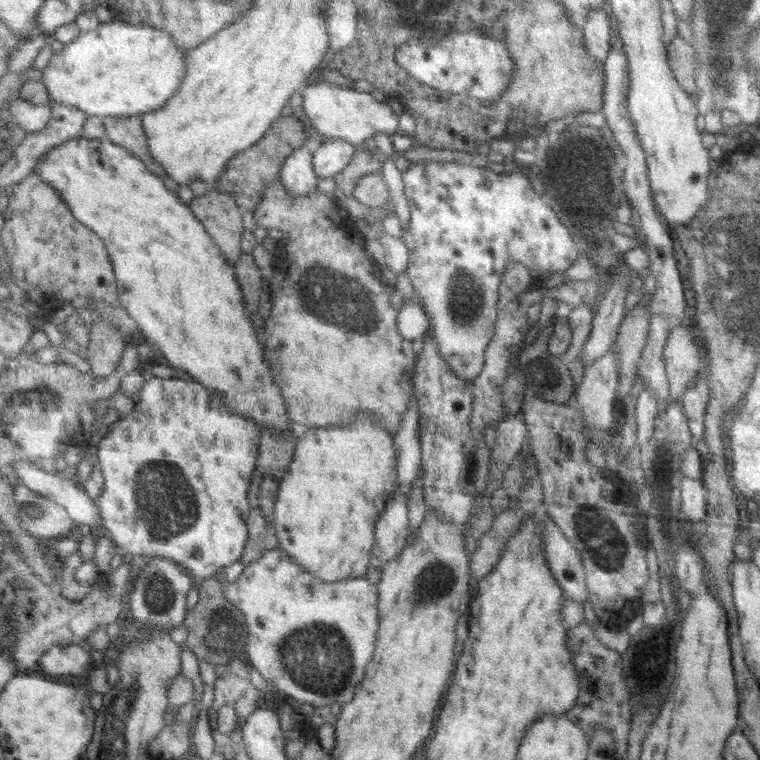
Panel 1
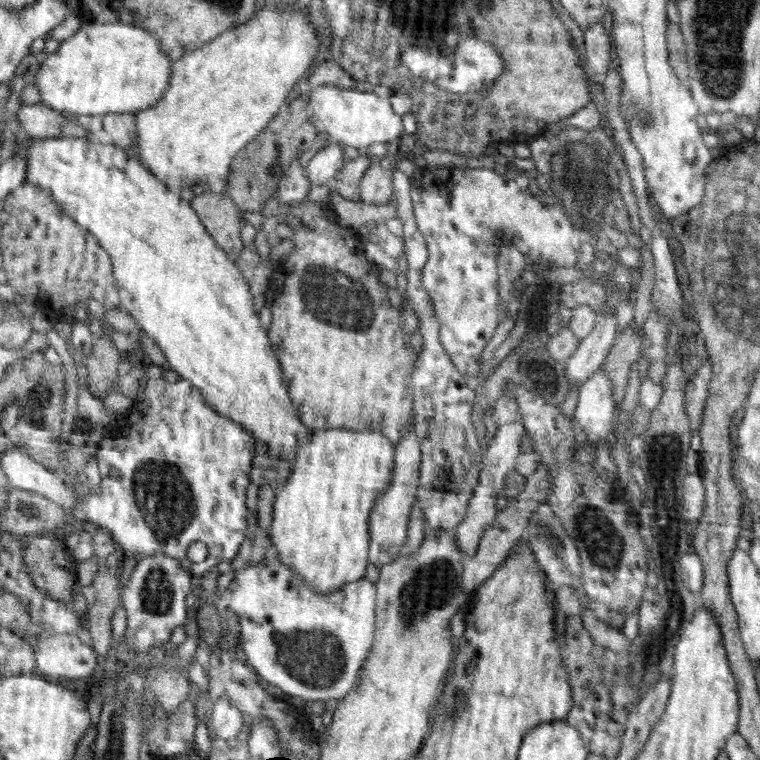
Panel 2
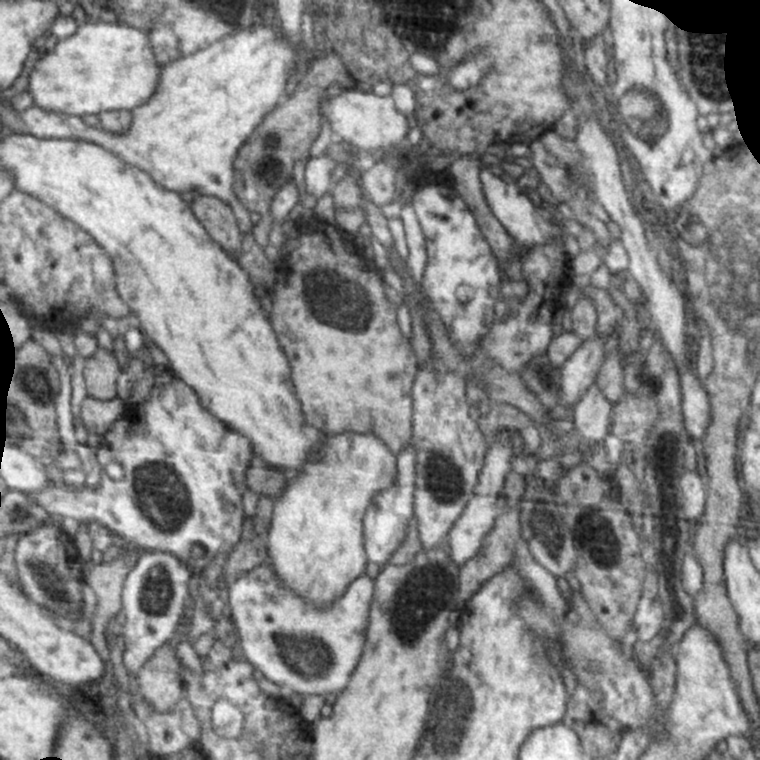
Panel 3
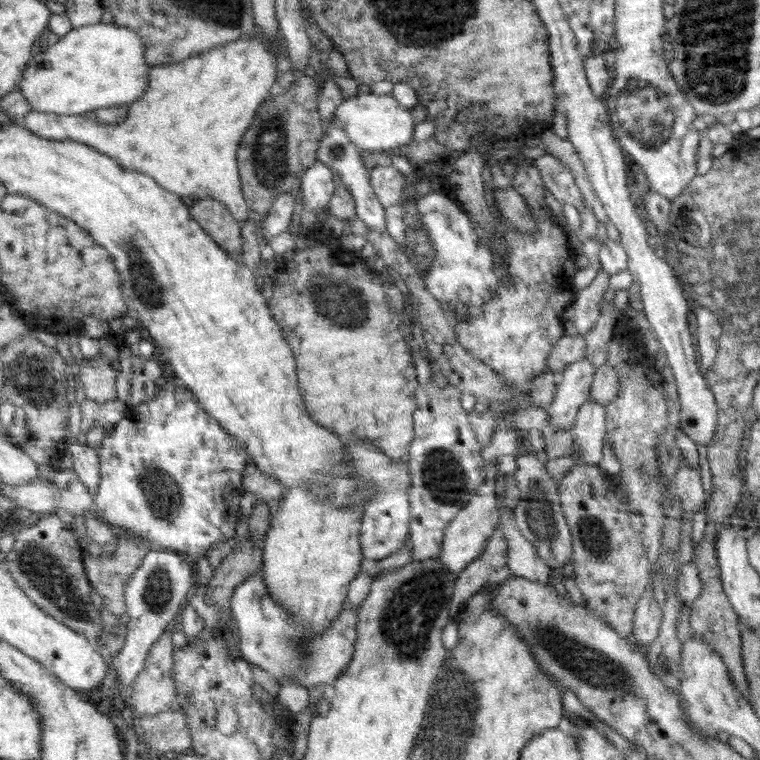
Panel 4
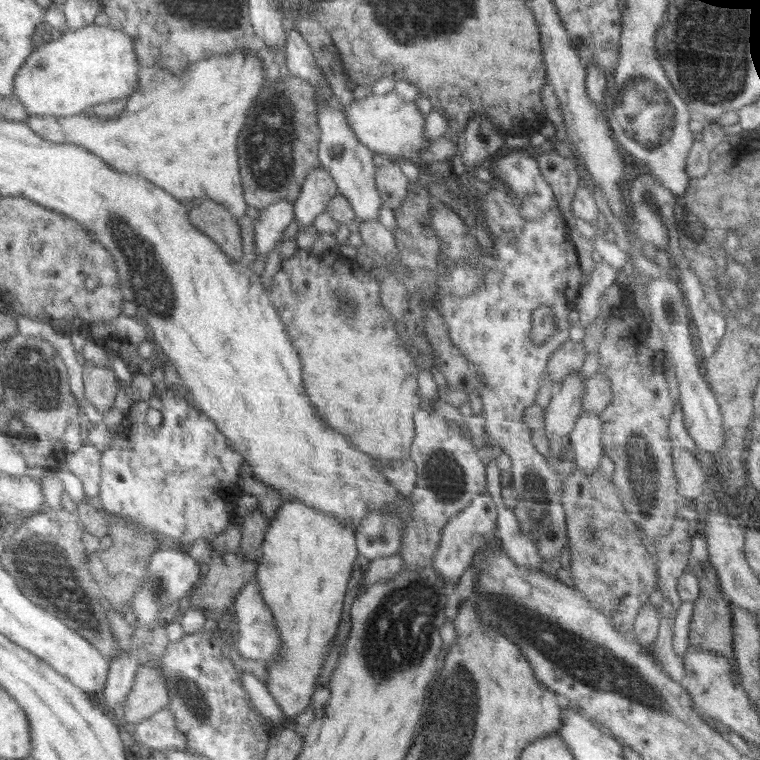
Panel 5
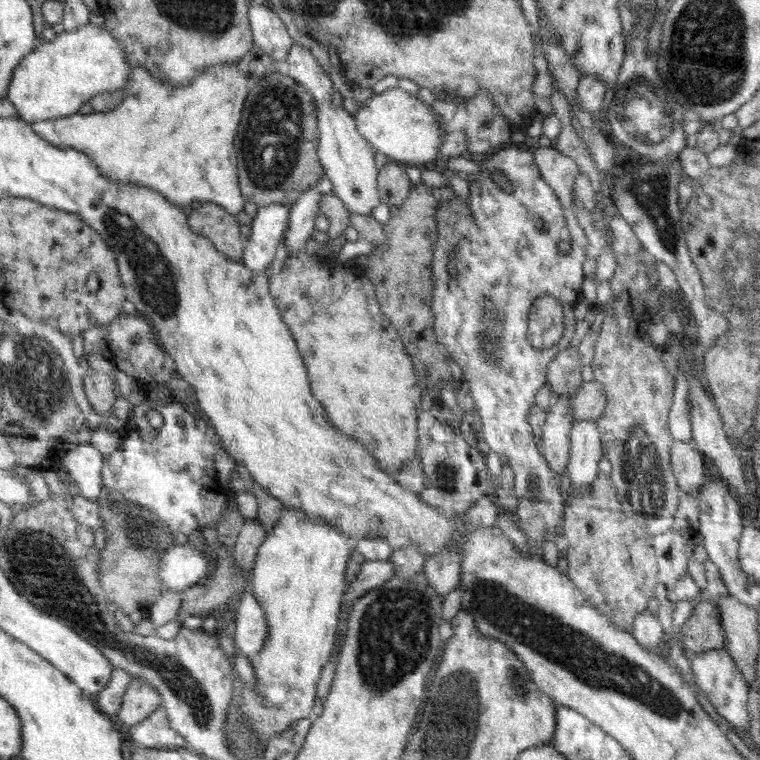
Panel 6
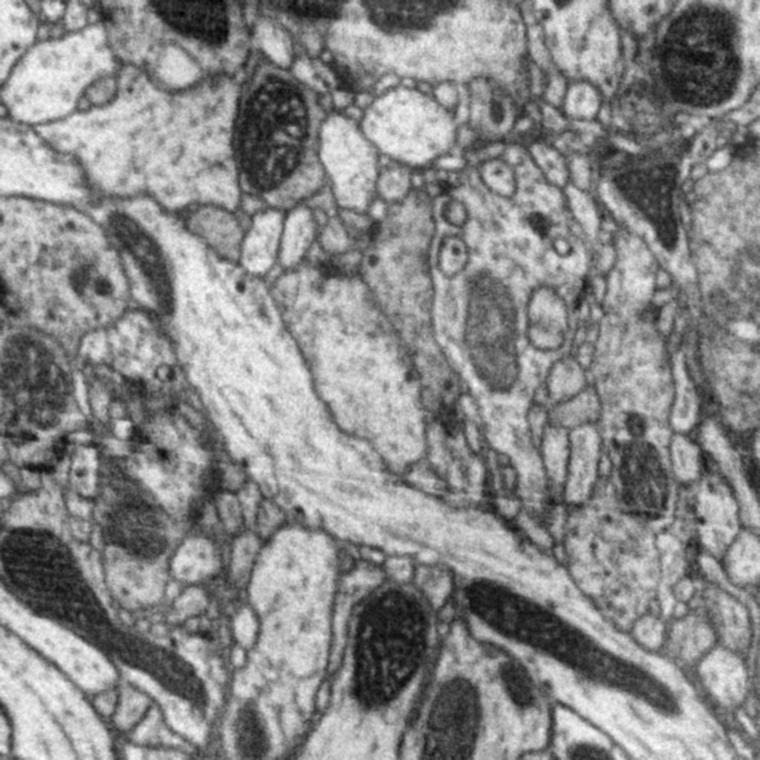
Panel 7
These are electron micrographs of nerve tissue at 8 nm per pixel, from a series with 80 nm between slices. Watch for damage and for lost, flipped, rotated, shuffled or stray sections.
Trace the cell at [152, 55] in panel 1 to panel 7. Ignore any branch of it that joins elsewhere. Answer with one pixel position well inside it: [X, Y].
[48, 83]

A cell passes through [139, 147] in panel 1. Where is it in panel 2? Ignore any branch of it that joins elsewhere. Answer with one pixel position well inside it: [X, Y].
[122, 128]

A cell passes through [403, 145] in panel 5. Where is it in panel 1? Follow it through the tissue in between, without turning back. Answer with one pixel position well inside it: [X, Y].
[336, 112]

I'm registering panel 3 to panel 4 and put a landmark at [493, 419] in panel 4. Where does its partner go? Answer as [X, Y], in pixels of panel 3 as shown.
[493, 419]

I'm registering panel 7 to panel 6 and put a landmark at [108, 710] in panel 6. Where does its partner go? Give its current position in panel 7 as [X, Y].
[108, 710]

